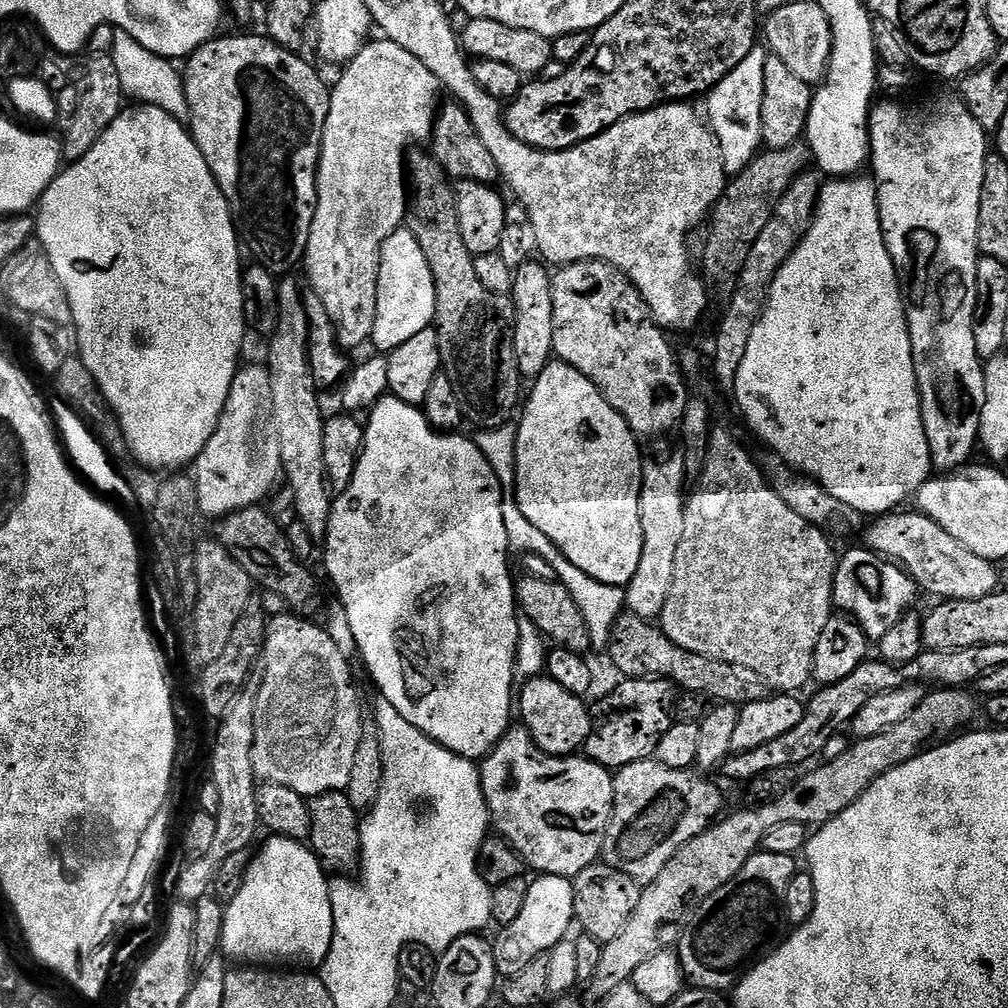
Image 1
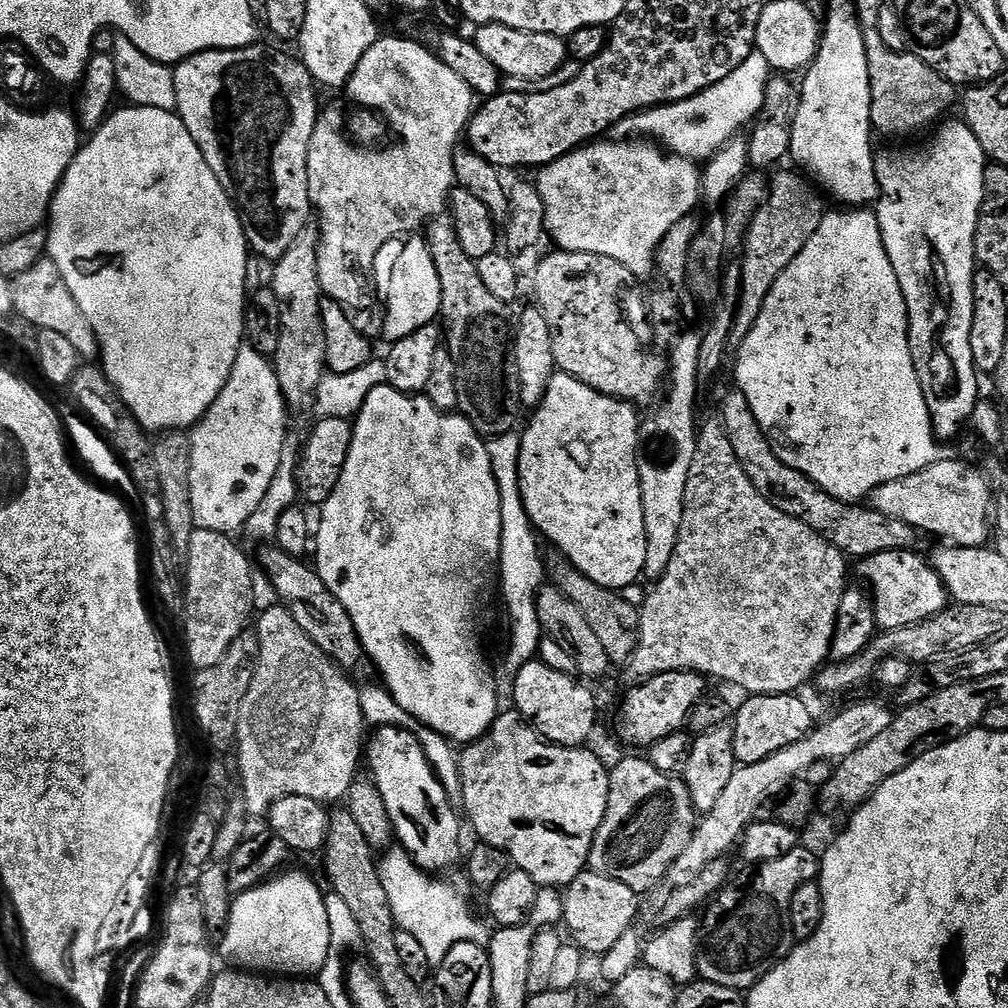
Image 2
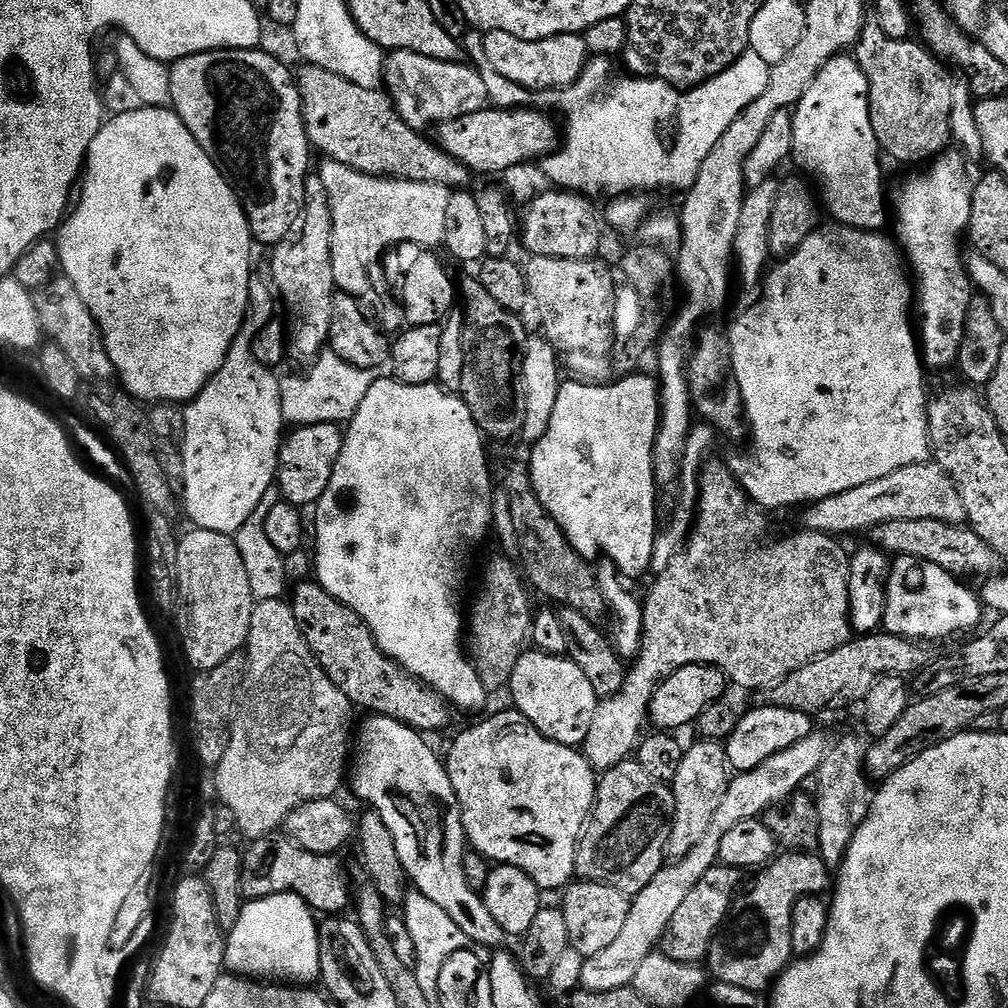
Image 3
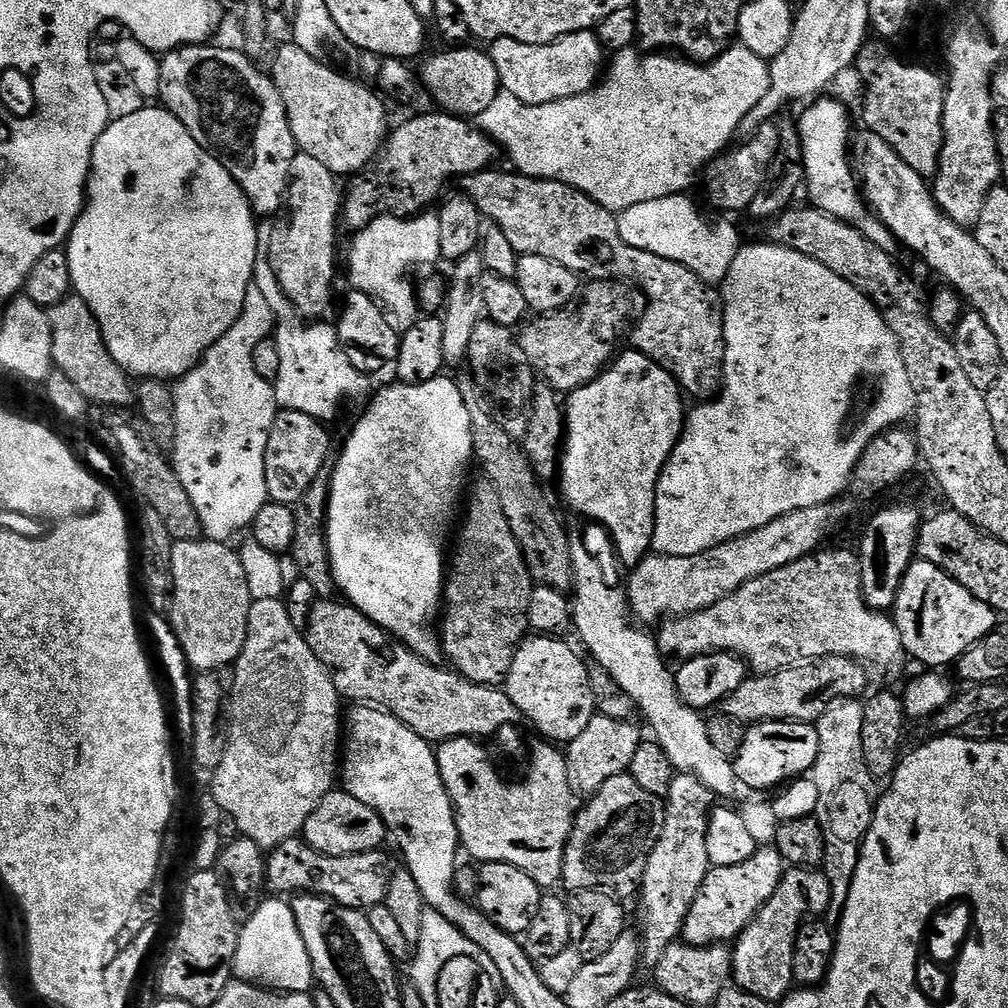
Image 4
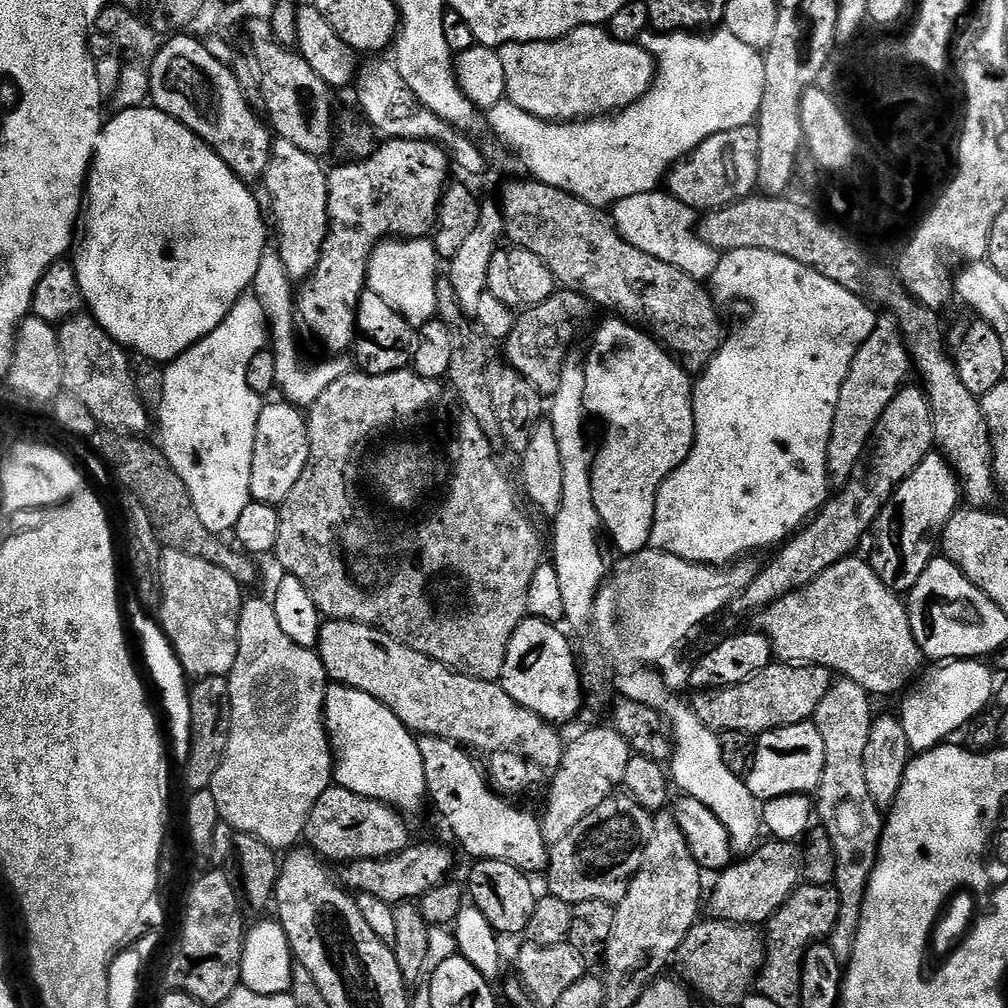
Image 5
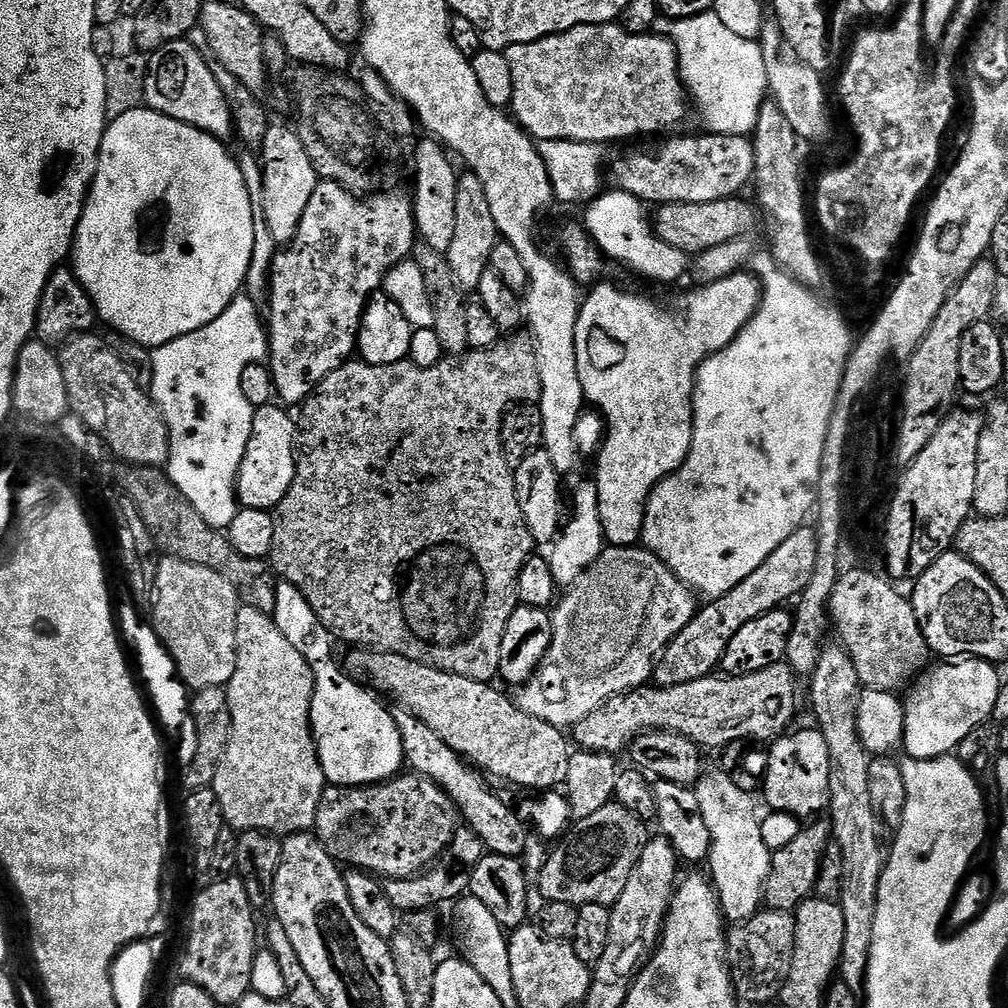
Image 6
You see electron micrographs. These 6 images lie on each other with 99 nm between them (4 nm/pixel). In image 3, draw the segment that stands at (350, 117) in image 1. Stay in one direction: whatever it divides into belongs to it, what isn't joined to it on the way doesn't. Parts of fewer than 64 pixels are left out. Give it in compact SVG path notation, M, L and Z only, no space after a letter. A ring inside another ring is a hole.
M394 52L385 59L382 84L402 119L411 128L428 130L424 128L474 114L489 103L483 75L464 63L442 62L413 52ZM327 158L319 162L321 164L318 175L322 186L328 191L328 205L332 211L332 265L336 287L343 295L359 300L364 313L381 332L399 333L406 324L404 309L394 299L393 293L392 296L388 293L380 259L383 258L384 251L395 244L420 244L423 240L443 241L446 230L446 205L450 203L452 192L441 184L368 176L364 172L342 166L342 162Z

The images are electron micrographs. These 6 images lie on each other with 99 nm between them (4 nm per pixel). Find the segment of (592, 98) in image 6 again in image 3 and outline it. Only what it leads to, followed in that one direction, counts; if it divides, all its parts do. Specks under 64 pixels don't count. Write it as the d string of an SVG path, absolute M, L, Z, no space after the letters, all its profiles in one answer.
M489 32L483 39L487 67L502 74L502 78L510 78L510 82L529 88L532 92L544 92L548 88L569 88L580 77L590 59L585 37L580 34L551 36L545 40L523 40L514 38L514 34Z

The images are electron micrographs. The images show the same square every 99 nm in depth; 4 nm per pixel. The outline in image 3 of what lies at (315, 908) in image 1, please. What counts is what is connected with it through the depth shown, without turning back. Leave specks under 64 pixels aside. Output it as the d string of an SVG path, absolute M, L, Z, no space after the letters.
M289 892L247 901L240 912L238 922L227 933L224 966L229 973L241 978L259 978L264 982L295 982L300 986L308 986L313 983L311 980L319 981L320 929L317 917L302 897Z

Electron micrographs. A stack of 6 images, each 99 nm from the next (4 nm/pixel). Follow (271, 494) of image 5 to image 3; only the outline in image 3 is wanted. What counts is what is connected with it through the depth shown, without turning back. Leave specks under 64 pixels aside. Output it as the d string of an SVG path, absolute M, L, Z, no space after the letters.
M339 423L293 427L281 443L280 467L276 469L275 483L279 485L281 497L297 506L315 505L326 494L326 486L330 486L343 445L344 432Z

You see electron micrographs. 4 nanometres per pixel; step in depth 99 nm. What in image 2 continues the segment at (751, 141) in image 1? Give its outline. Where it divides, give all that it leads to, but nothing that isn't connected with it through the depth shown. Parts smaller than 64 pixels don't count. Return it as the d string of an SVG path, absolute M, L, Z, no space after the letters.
M754 50L750 58L746 58L746 62L734 70L734 74L722 78L722 82L691 96L689 100L661 104L658 108L646 108L635 116L628 116L616 125L615 135L620 138L651 138L668 150L675 149L675 144L688 144L689 153L717 152L726 142L737 139L743 133L740 131L744 127L747 129L760 115L769 79L770 67L766 58Z

